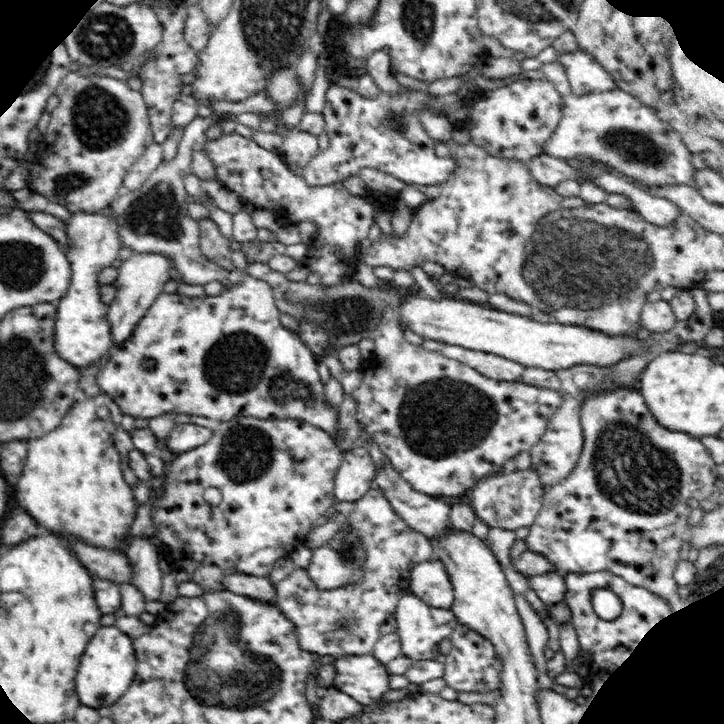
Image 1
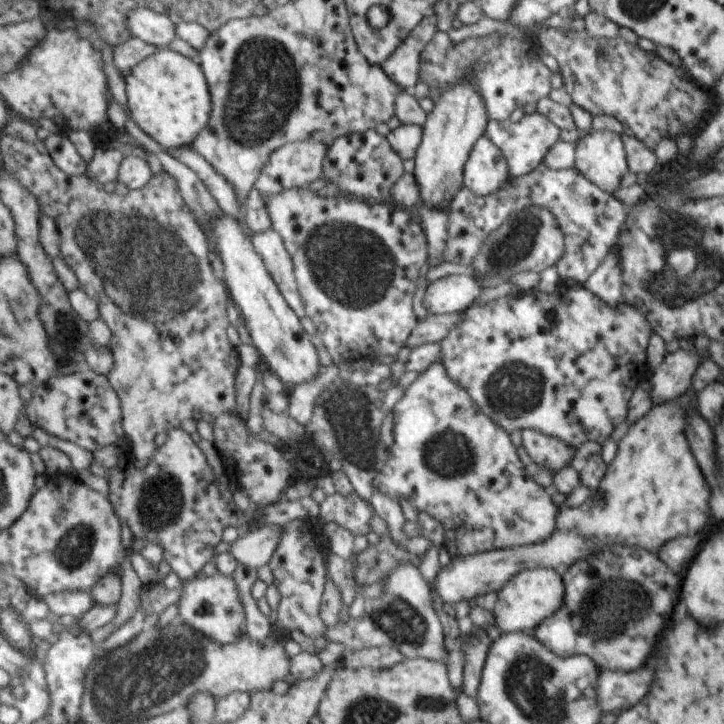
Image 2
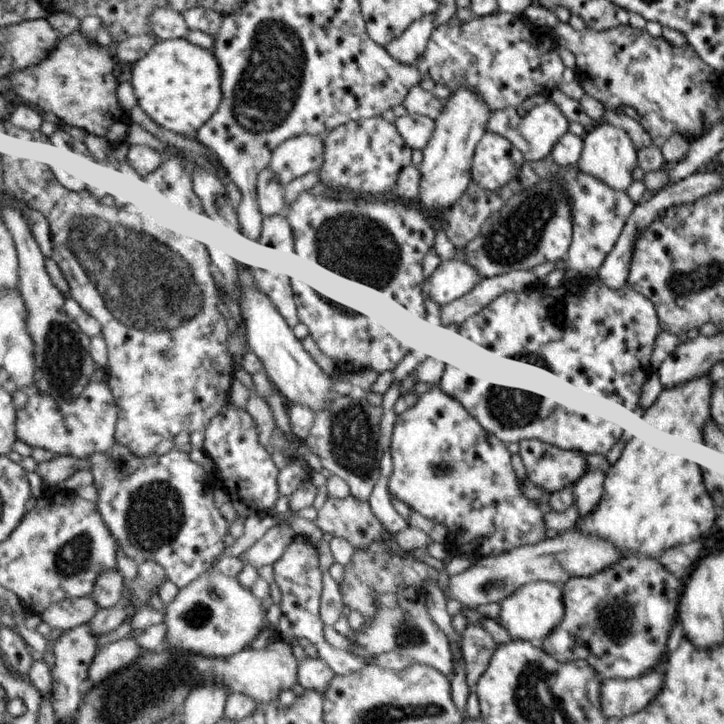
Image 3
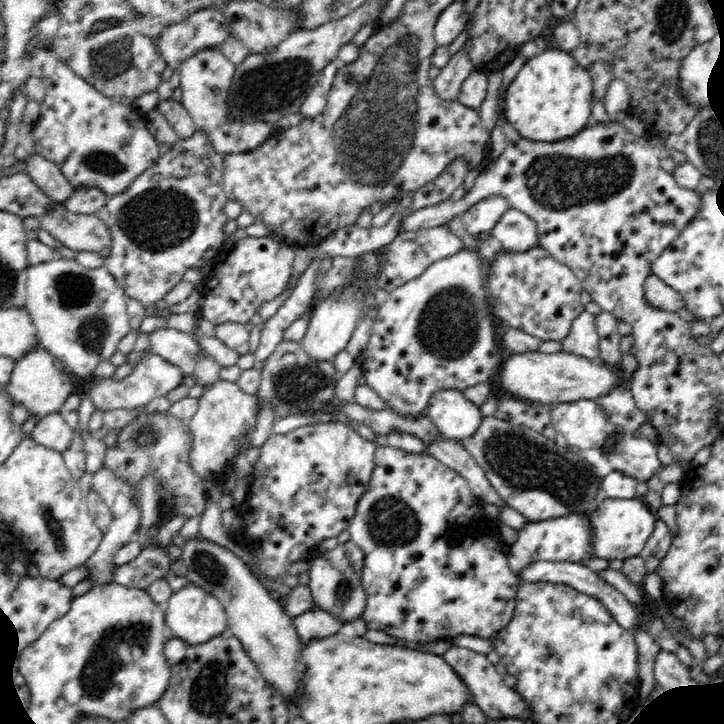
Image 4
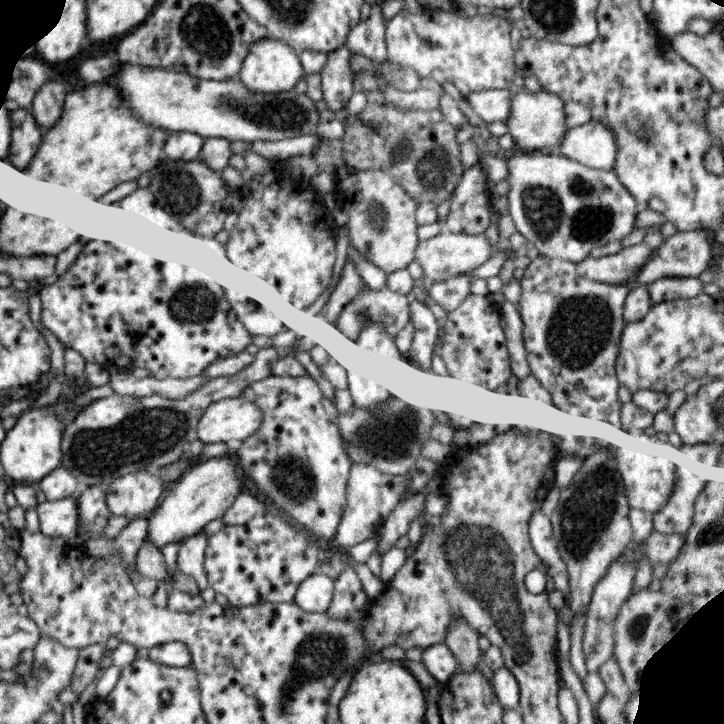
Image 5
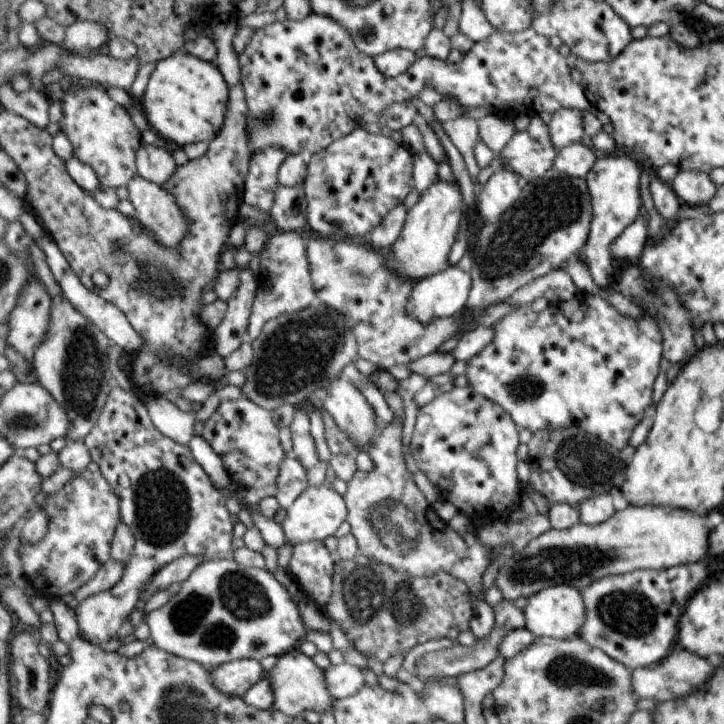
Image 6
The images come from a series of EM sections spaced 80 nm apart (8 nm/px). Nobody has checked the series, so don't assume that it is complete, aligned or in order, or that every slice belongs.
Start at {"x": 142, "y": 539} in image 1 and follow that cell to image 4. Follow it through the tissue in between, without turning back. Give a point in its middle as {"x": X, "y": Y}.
{"x": 497, "y": 700}

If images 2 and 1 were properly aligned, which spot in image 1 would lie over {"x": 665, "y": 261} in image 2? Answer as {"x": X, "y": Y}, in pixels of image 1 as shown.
{"x": 233, "y": 654}

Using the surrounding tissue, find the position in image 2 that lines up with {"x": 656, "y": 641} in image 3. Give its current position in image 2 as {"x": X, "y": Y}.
{"x": 660, "y": 631}

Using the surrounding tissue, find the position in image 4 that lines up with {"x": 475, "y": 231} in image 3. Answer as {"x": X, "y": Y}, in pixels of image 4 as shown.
{"x": 511, "y": 423}

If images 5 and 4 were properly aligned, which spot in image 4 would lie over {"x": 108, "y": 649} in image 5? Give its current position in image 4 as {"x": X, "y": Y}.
{"x": 698, "y": 341}

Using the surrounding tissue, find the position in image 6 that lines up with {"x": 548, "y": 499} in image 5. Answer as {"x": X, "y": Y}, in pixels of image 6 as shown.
{"x": 118, "y": 359}

